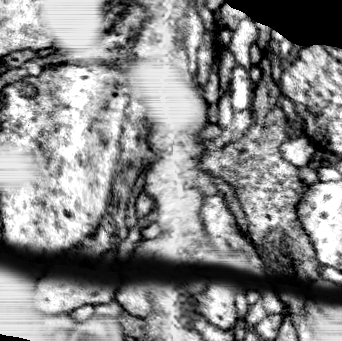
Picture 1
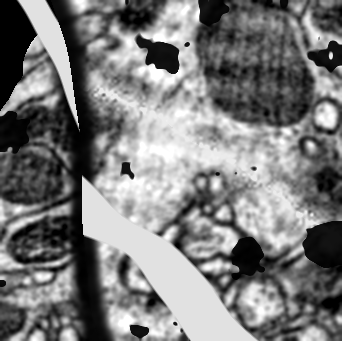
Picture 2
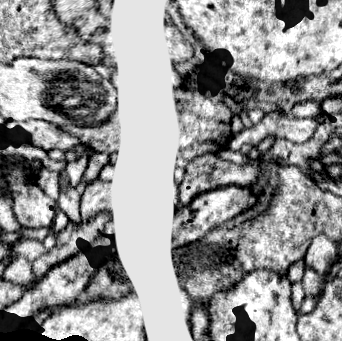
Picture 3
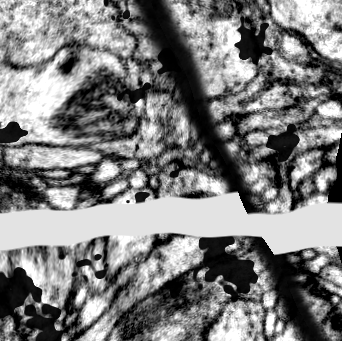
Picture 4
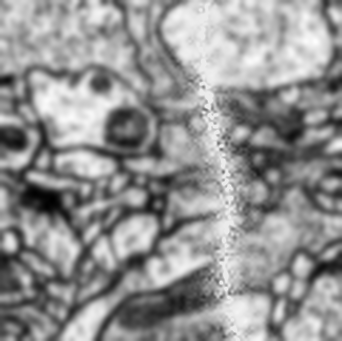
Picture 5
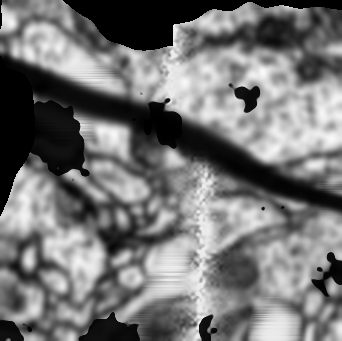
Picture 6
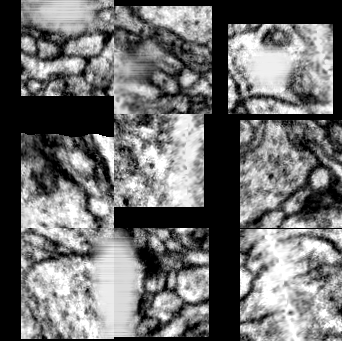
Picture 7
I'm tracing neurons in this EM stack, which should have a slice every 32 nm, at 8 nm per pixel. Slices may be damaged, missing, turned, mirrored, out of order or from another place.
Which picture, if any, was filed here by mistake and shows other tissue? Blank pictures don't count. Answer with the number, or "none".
2

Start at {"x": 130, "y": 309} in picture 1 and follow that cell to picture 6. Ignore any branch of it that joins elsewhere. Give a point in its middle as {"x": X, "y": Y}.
{"x": 118, "y": 183}

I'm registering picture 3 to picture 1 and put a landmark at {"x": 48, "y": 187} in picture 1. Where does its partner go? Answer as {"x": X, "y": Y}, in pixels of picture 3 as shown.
{"x": 241, "y": 15}

